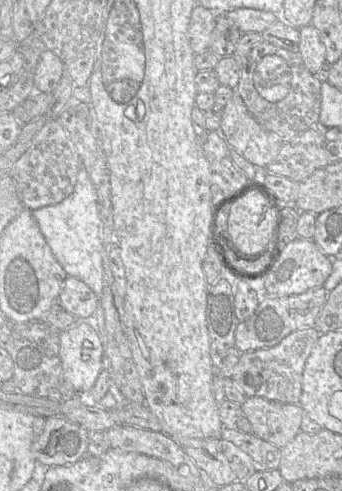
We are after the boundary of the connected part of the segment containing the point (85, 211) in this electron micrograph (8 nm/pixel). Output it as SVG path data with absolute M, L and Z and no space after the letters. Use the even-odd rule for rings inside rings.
M81 166L74 190L66 199L55 205L33 210L32 215L54 257L67 275L86 283L100 298L100 304L95 313L84 321L98 331L104 346L105 319L101 306L104 245L101 238L98 195L85 167Z

